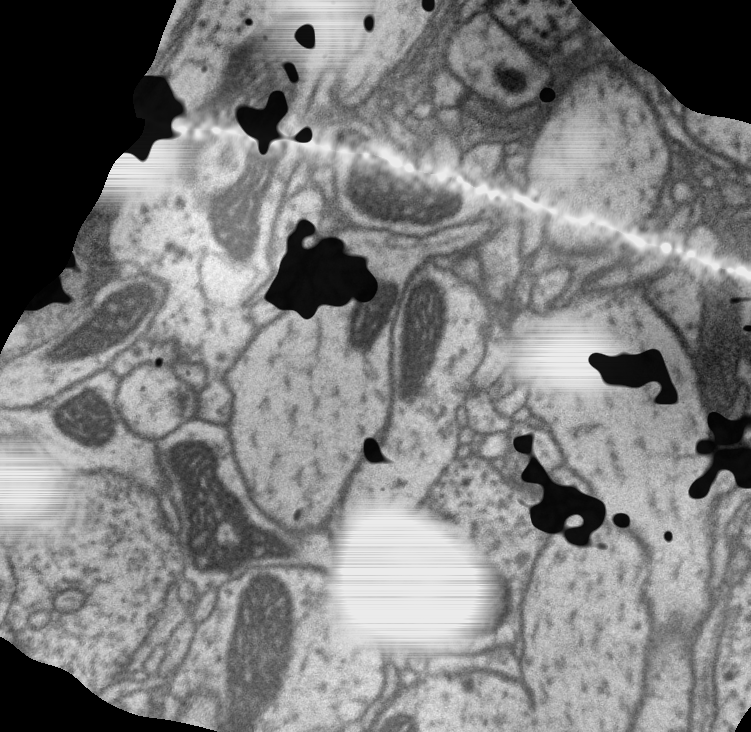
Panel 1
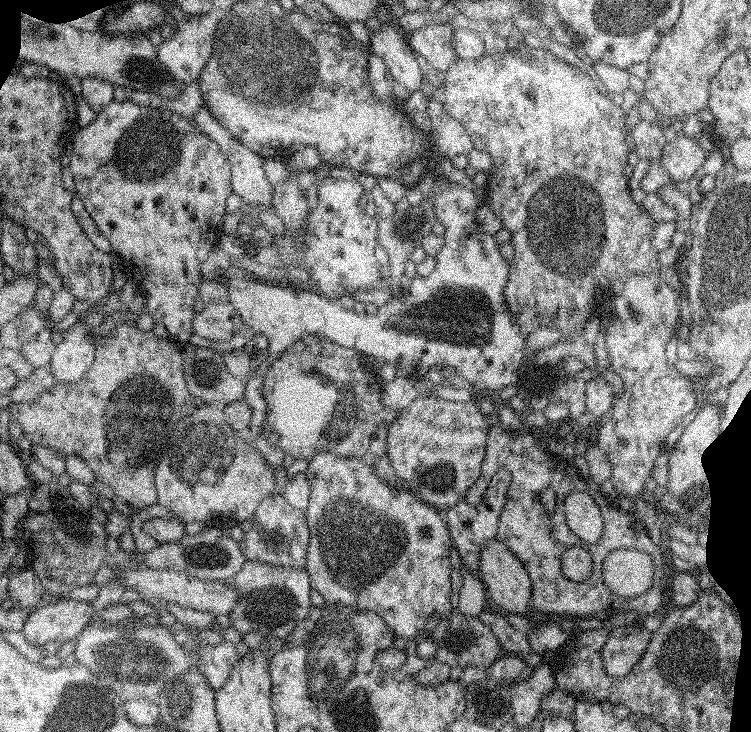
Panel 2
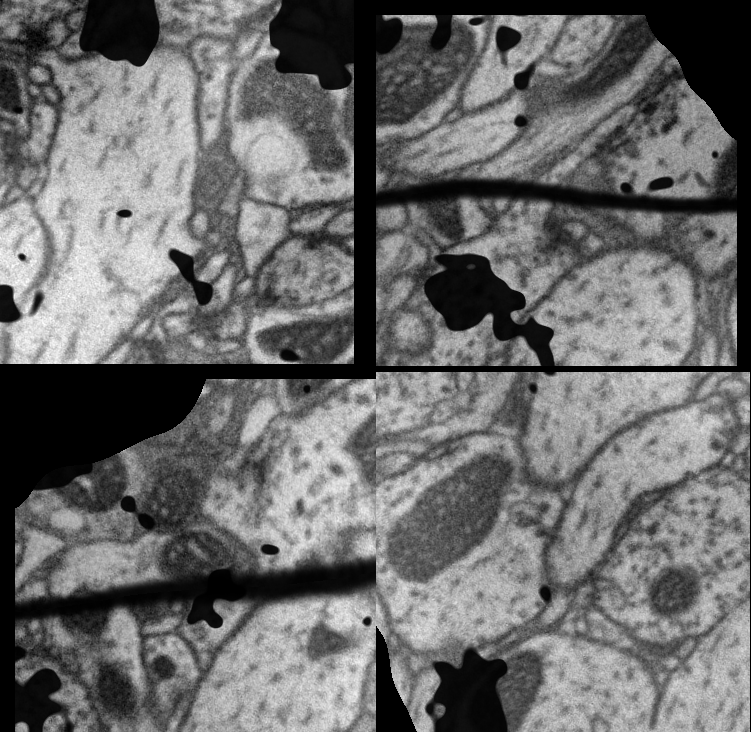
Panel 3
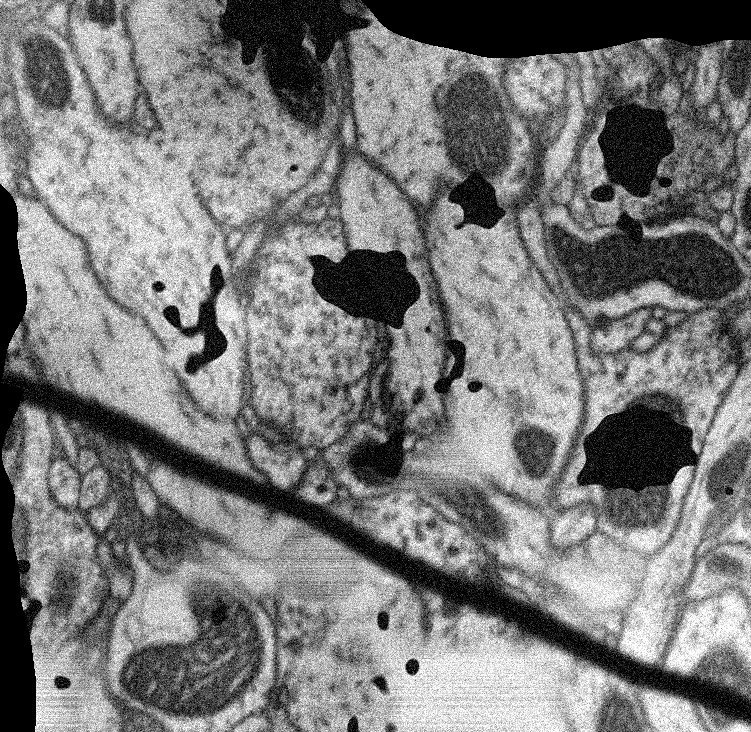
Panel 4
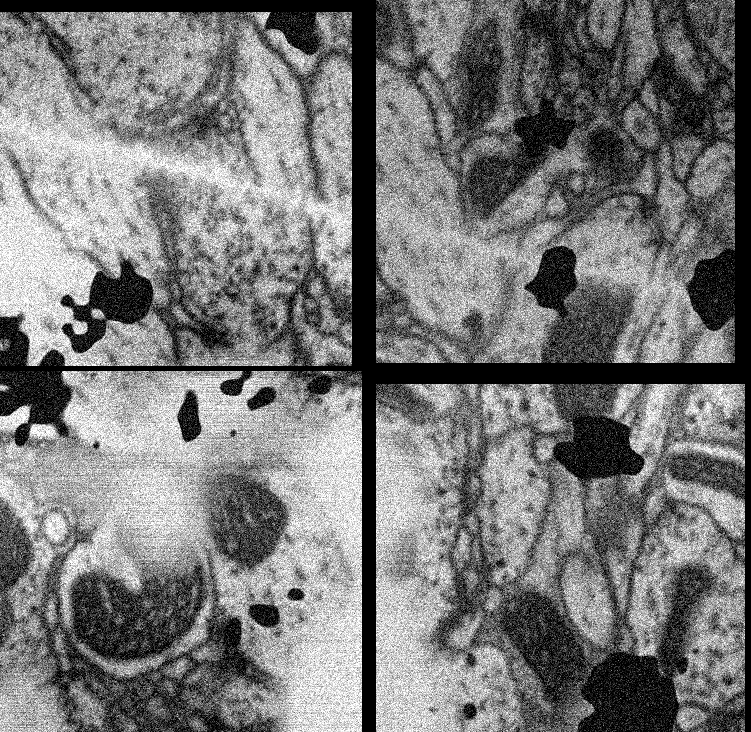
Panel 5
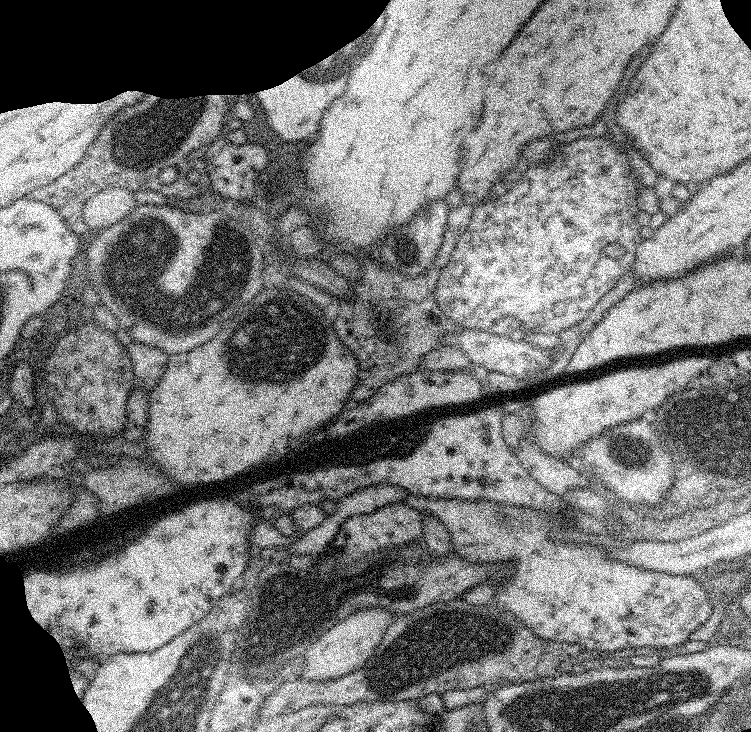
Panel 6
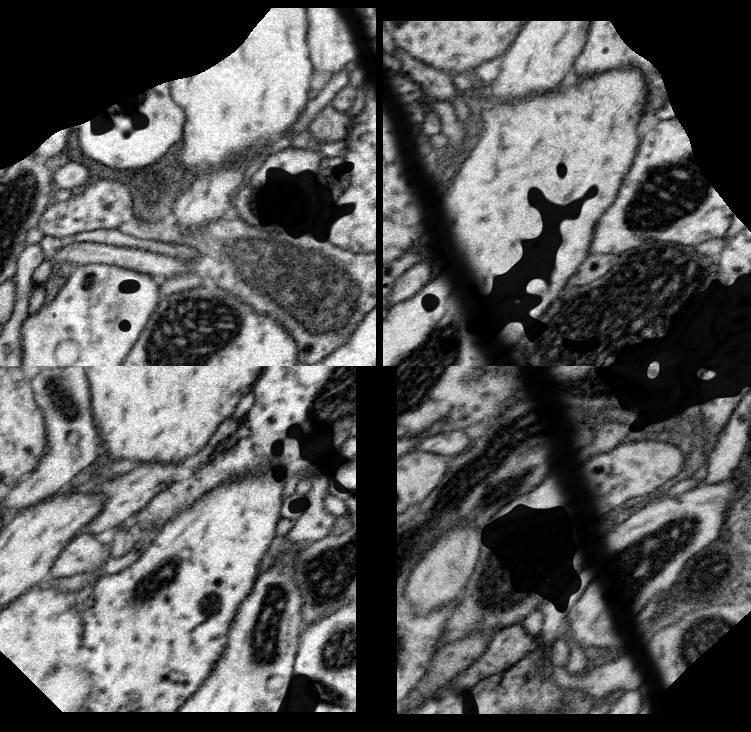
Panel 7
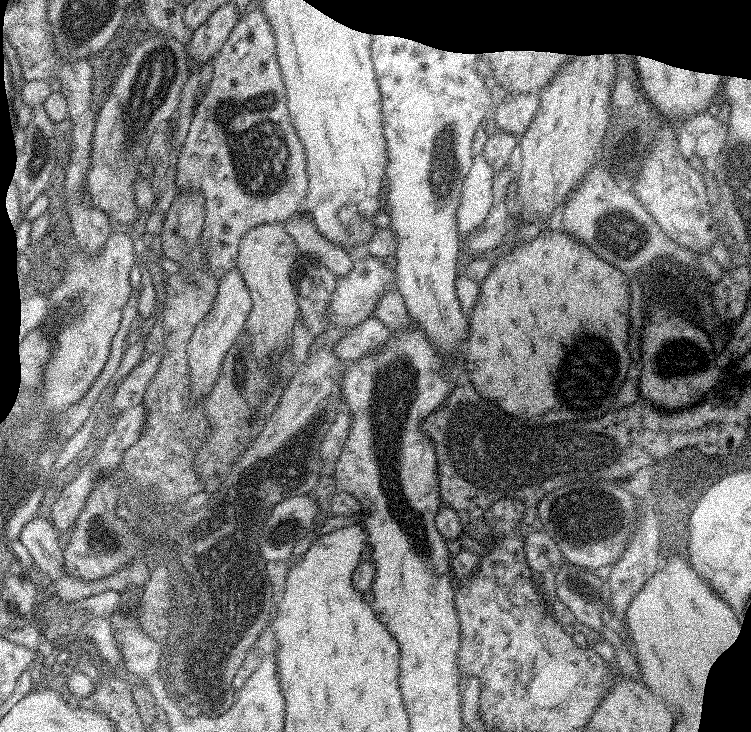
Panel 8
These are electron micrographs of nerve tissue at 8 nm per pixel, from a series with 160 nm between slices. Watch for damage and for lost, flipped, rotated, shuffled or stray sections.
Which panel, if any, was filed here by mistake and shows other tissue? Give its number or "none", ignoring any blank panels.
2

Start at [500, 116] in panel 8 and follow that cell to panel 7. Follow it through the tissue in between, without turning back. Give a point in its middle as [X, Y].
[84, 552]

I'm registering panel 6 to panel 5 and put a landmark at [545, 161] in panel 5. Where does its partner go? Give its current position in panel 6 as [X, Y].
[700, 510]

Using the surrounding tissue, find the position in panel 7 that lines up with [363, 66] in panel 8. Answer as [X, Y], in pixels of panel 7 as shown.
[206, 667]

